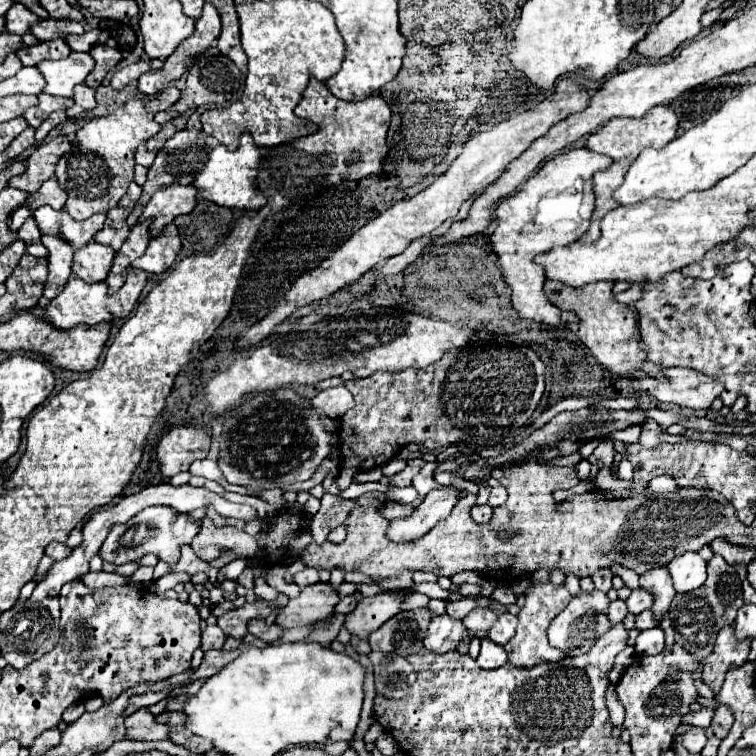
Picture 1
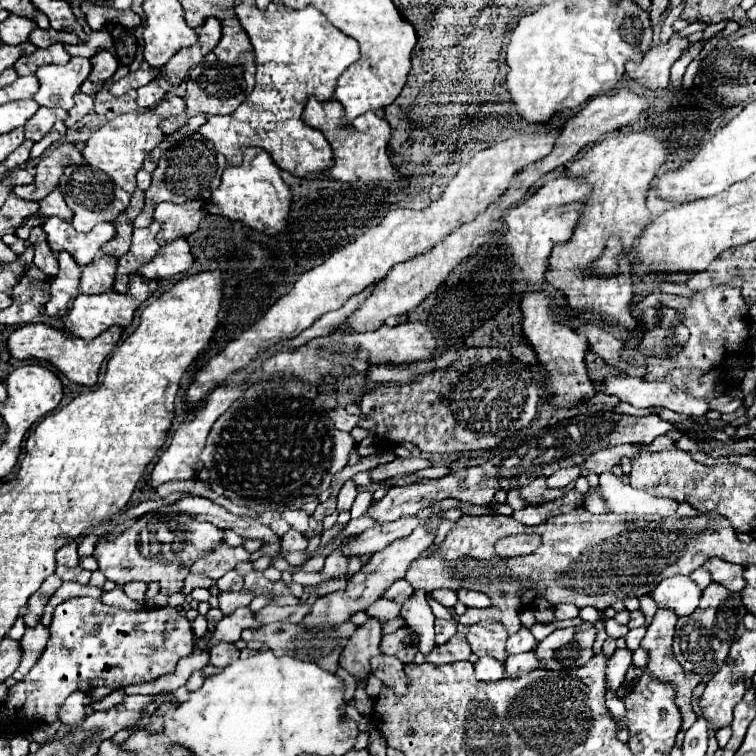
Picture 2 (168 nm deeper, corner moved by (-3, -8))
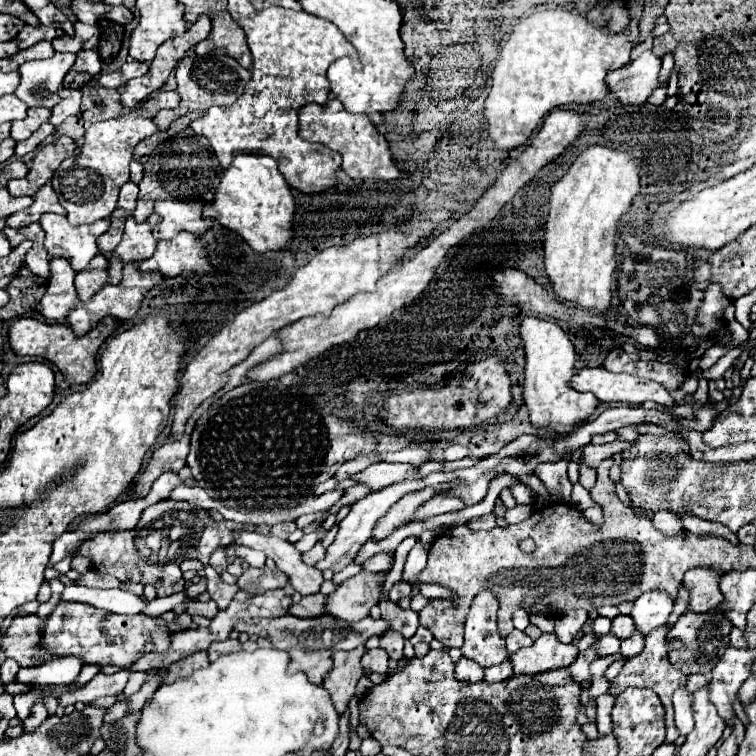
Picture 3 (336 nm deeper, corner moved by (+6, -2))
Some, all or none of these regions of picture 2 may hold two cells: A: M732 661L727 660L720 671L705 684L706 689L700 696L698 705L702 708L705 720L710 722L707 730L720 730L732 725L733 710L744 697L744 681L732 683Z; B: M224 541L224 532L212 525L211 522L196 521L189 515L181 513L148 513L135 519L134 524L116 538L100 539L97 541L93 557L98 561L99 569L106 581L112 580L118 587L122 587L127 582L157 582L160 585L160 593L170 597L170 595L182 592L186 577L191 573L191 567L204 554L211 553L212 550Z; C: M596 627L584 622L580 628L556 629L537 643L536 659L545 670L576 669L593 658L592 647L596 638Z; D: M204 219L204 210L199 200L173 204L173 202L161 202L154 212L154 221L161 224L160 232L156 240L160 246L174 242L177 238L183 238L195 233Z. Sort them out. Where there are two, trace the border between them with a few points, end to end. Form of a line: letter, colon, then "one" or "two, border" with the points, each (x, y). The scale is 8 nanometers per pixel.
A: one
B: one
C: one
D: one

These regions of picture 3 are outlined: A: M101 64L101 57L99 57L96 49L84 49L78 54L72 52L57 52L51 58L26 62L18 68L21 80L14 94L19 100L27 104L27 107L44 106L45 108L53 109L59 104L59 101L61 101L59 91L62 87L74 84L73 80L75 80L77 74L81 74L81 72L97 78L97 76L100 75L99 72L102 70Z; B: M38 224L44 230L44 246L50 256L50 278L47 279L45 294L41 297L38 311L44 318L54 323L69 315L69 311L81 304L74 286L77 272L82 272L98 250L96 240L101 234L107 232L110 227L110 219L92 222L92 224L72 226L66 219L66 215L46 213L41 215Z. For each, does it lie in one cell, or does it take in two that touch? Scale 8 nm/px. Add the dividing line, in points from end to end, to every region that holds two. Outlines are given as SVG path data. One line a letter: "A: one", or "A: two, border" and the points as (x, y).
A: two, border (76, 54), (74, 63), (63, 78), (62, 83), (64, 86)
B: two, border (50, 257), (61, 256), (70, 264), (75, 273)

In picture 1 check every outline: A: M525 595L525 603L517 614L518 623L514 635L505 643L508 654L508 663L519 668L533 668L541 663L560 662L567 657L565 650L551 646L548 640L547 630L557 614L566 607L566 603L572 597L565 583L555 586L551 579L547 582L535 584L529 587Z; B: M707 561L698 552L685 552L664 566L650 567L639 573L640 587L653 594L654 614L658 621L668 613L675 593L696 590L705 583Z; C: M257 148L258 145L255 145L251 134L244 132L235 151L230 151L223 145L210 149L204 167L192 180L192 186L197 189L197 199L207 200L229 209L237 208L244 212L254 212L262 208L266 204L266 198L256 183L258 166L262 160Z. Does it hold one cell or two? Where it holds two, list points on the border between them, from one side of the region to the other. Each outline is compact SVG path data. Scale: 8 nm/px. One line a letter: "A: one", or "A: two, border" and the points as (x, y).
A: one
B: two, border (666, 564), (672, 579), (672, 586), (676, 592)
C: one

